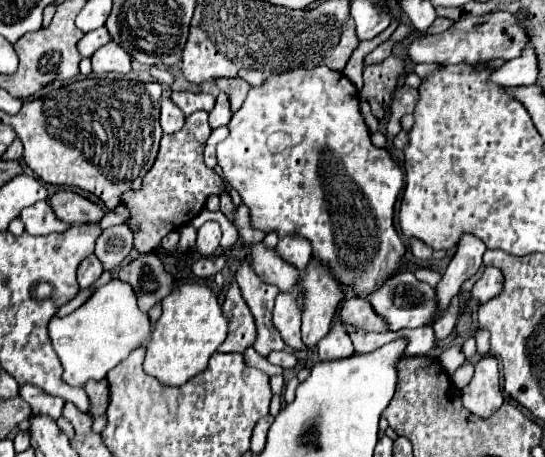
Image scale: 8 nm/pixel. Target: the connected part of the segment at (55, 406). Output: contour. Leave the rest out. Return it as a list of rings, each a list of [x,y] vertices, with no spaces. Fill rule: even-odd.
[[[19,385],[19,395],[31,405],[33,413],[39,415],[49,415],[51,419],[59,419],[61,409],[65,405],[63,399],[59,397],[47,397],[47,393],[43,393],[41,389],[33,387],[33,385]]]

